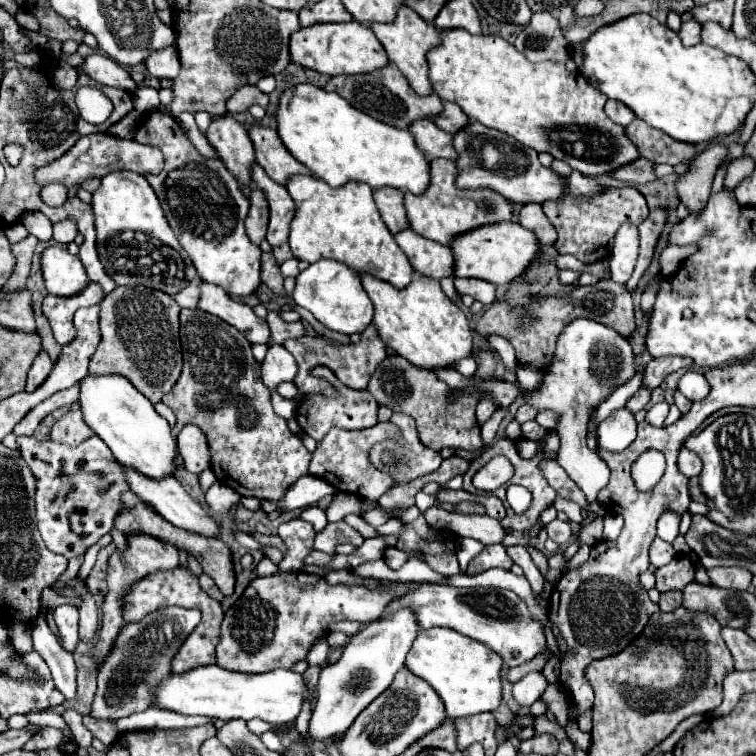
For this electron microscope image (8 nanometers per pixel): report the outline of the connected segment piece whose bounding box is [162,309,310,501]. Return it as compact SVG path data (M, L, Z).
M186 309L180 311L180 339L184 369L176 387L162 399L178 419L172 435L176 437L186 425L200 427L208 439L210 467L220 483L240 495L280 499L294 481L308 475L310 453L288 429L286 419L272 411L268 389L260 379L260 363L252 357L252 345L236 327L188 319Z

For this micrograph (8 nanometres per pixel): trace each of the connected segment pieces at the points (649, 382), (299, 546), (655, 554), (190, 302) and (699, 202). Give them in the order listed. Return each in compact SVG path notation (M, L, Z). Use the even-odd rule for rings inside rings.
M664 357L664 359L652 359L644 373L642 373L642 387L648 391L654 391L660 387L660 383L664 381L666 375L670 375L672 371L678 371L682 367L690 367L692 363L688 363L688 359L680 359L680 357Z
M290 519L278 527L278 535L286 545L286 555L280 561L282 571L302 571L304 559L310 555L316 531L308 521Z
M656 537L654 543L652 543L652 547L650 547L650 563L652 563L654 567L664 567L664 565L668 565L674 557L676 557L674 547L672 547L670 543L666 543L666 541L662 541L662 539Z
M190 283L190 285L184 287L180 293L174 295L174 301L176 301L180 307L196 309L196 303L198 303L198 287L196 287L194 283Z
M714 139L704 151L694 157L688 171L676 177L676 193L690 211L700 211L700 207L704 207L708 201L714 173L726 155L728 147L722 145L720 139Z

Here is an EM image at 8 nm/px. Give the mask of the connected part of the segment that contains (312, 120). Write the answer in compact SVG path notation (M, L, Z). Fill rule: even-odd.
M300 83L294 89L288 87L280 95L276 111L276 131L284 147L292 153L292 157L306 165L316 179L326 181L330 187L340 187L348 181L364 181L372 189L390 185L402 191L412 191L414 195L424 193L424 189L428 187L428 159L418 151L414 137L406 129L388 127L386 123L380 123L370 115L364 115L362 111L354 109L348 101L344 101L338 93L330 93L318 85Z

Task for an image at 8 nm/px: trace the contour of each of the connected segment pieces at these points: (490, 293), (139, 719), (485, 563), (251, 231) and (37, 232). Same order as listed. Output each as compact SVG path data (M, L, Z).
M454 279L454 285L460 295L472 295L476 301L482 301L484 305L496 301L496 285L484 281L484 279Z
M150 707L144 713L136 713L124 719L114 719L110 723L120 733L124 733L124 731L134 731L134 729L150 729L150 727L194 727L194 725L204 725L208 721L210 721L208 717L184 715L184 713L176 713L162 707Z
M488 545L488 547L484 547L484 551L468 563L466 573L476 575L476 573L482 573L482 571L492 569L492 567L500 567L500 569L506 569L506 571L512 567L512 559L506 555L504 545Z
M252 187L250 195L250 213L246 217L246 233L254 245L260 245L266 235L266 225L268 225L268 205L264 203L264 195Z
M38 211L26 213L22 225L28 229L30 235L38 237L40 241L48 241L52 237L52 221L46 215L38 213Z

